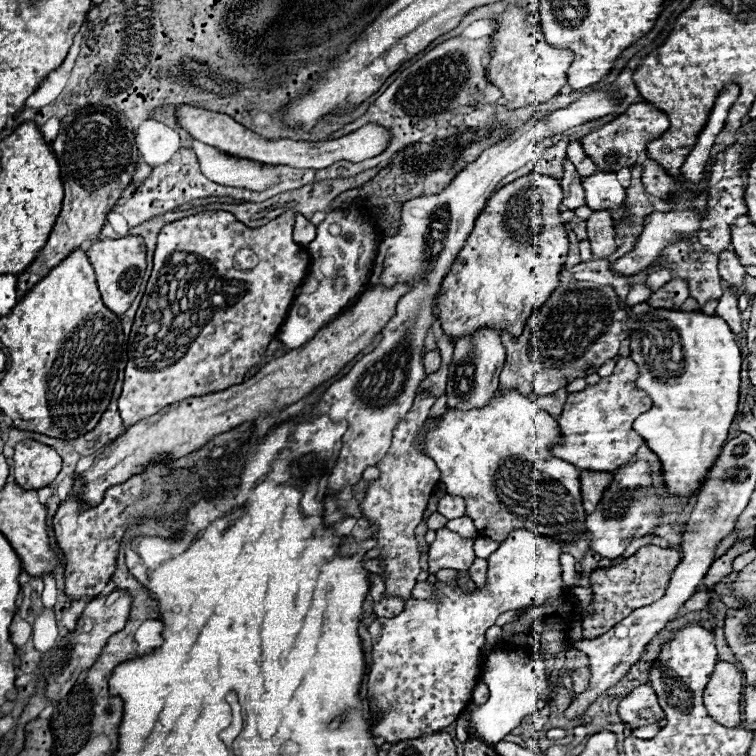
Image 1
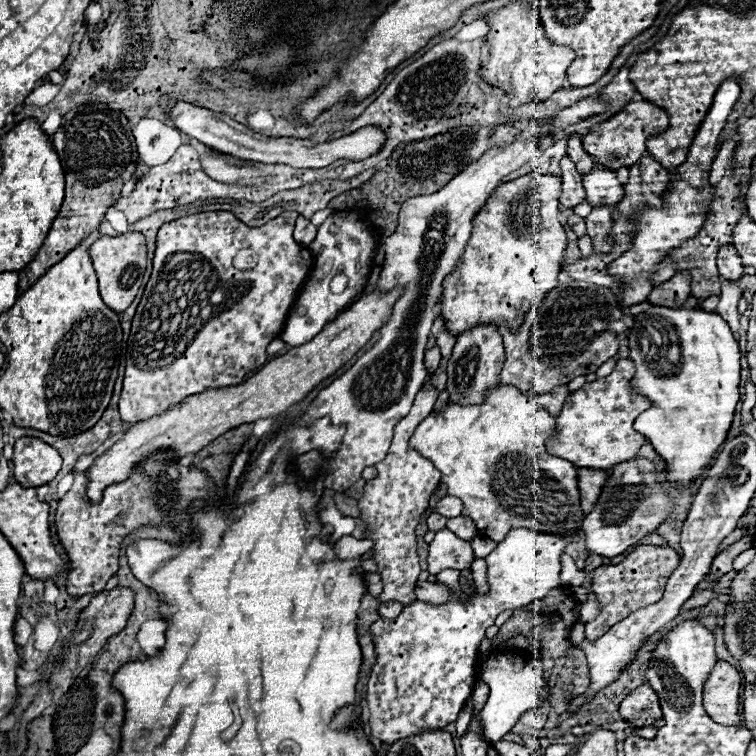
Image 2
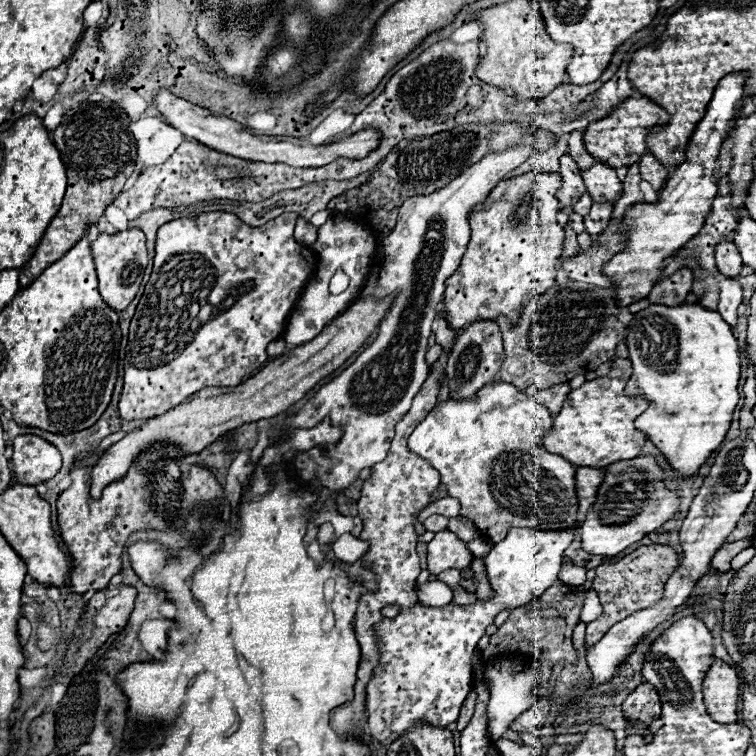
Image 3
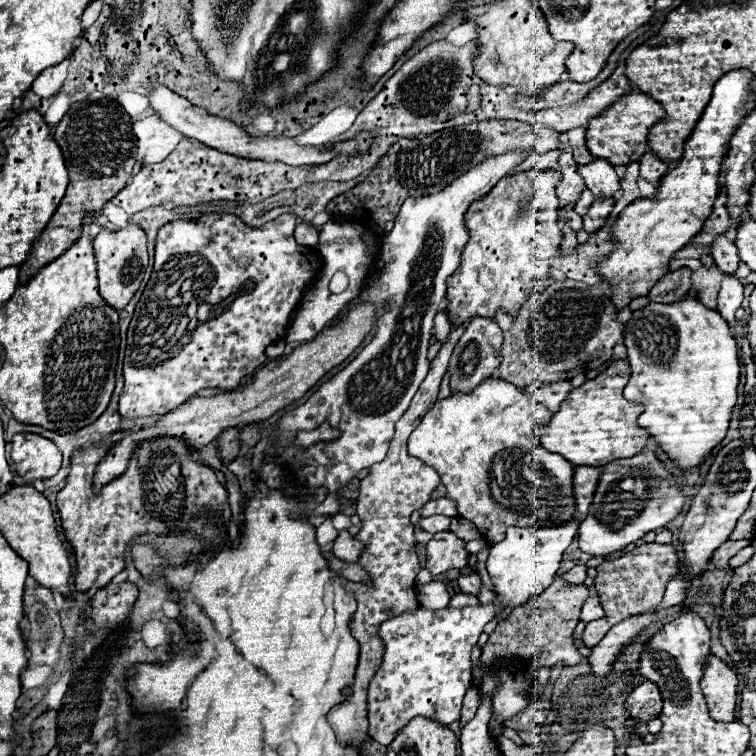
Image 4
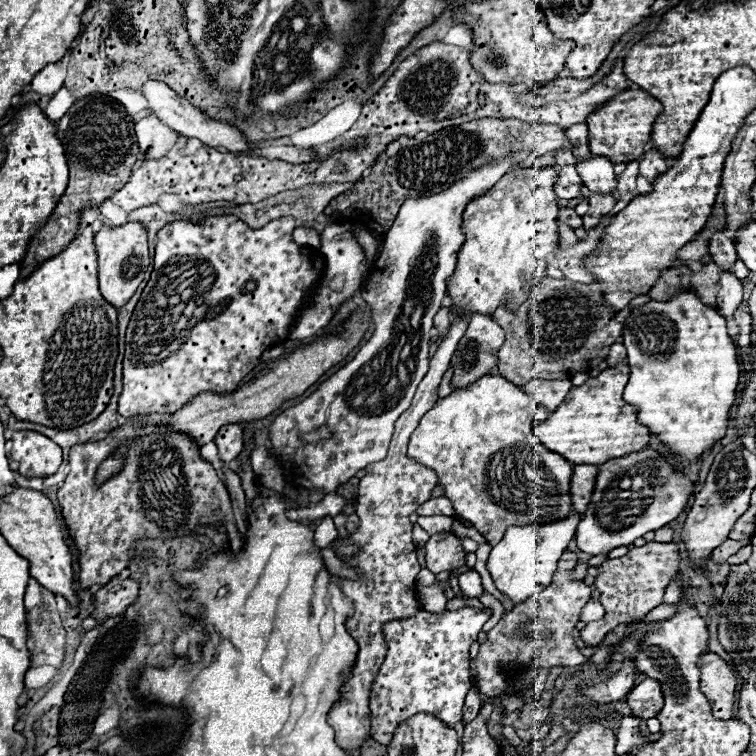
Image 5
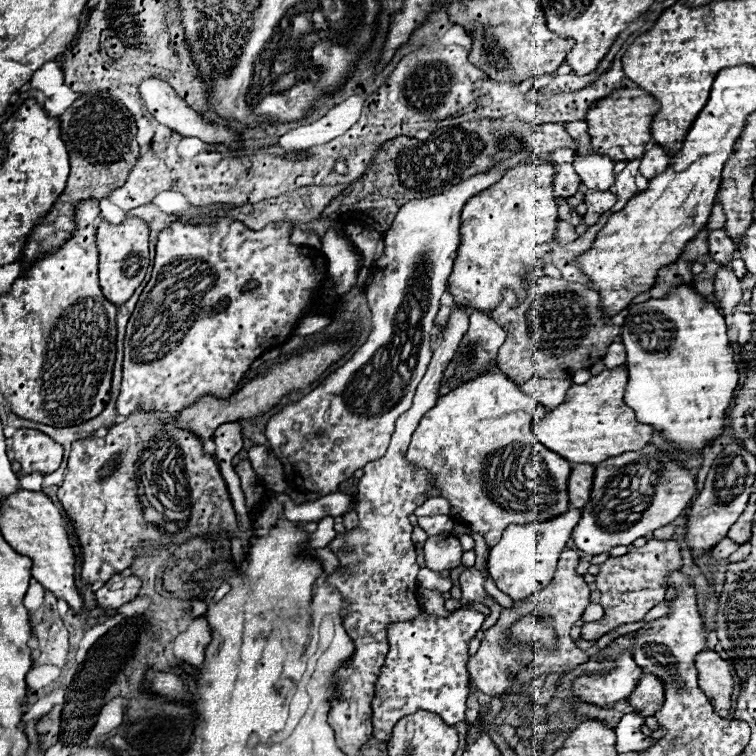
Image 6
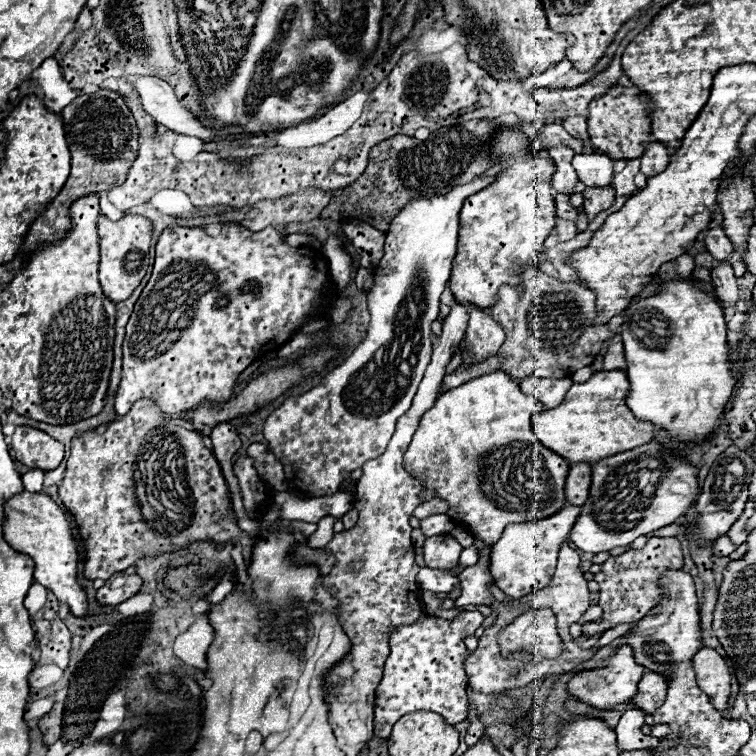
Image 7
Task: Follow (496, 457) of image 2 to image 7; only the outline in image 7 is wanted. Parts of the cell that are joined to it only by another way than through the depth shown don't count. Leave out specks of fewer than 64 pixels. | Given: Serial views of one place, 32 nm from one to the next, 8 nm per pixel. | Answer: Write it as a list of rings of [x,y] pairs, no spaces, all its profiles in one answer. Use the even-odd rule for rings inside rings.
[[[498,370],[484,374],[438,396],[434,406],[422,416],[418,430],[404,452],[404,466],[424,484],[424,488],[436,490],[436,498],[448,502],[450,510],[446,514],[456,524],[466,526],[486,544],[496,544],[508,524],[550,516],[566,504],[564,480],[568,476],[568,462],[544,448],[532,432],[532,416],[542,410],[544,406],[536,398],[524,394],[520,384],[506,372]]]

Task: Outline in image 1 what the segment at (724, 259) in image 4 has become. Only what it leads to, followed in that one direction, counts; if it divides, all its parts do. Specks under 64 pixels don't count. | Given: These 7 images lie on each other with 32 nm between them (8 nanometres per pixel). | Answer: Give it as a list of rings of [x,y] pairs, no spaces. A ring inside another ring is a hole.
[[[726,248],[726,252],[720,254],[720,262],[718,262],[718,270],[720,270],[720,278],[724,280],[724,284],[732,284],[734,288],[742,286],[744,280],[744,266],[736,260],[736,252],[732,252],[732,248]]]

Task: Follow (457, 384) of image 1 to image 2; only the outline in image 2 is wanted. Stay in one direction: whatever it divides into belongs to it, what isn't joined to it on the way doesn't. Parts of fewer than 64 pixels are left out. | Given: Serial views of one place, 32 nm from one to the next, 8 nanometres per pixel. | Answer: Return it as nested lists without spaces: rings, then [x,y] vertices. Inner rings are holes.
[[[476,324],[474,328],[460,334],[446,368],[450,400],[456,404],[478,404],[484,398],[484,392],[498,384],[498,374],[504,360],[506,356],[502,336],[494,324]]]

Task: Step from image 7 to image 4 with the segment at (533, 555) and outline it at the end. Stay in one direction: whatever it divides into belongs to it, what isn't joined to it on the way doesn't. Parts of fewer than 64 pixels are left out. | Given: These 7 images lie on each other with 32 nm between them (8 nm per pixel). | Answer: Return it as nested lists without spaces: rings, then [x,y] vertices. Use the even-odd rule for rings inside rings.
[[[576,518],[560,526],[548,526],[548,528],[510,526],[506,530],[506,538],[496,546],[492,546],[490,556],[486,560],[492,584],[498,592],[498,602],[502,606],[520,606],[520,604],[526,604],[526,600],[530,600],[538,592],[546,590],[552,584],[556,570],[560,566],[562,554],[574,540],[576,530],[578,530]]]

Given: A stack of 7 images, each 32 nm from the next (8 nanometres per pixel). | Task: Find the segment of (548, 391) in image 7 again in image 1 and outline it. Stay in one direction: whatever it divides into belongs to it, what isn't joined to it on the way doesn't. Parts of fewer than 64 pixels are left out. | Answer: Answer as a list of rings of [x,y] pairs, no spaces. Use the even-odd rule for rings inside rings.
[[[560,388],[560,390],[556,390],[556,392],[548,394],[548,396],[538,396],[536,402],[538,402],[538,404],[540,404],[540,406],[550,414],[550,416],[558,418],[560,412],[562,412],[562,406],[564,406],[566,396],[568,396],[566,388]]]

